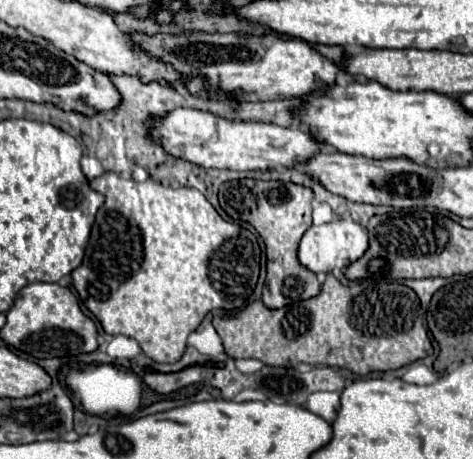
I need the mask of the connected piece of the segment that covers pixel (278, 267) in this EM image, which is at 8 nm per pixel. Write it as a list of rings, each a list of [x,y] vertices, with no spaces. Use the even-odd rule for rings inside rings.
[[[240,179],[228,181],[220,185],[218,199],[224,211],[236,211],[242,221],[254,225],[254,229],[262,235],[266,243],[266,257],[268,257],[268,273],[266,285],[262,291],[262,301],[270,309],[280,309],[294,301],[304,301],[316,297],[320,293],[320,283],[312,271],[300,265],[296,251],[300,237],[312,225],[312,189],[294,183],[282,181],[254,181],[254,179]]]

